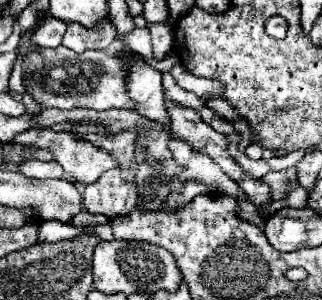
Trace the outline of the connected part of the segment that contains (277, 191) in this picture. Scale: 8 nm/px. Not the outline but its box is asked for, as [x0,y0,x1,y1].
[264,168,298,200]

